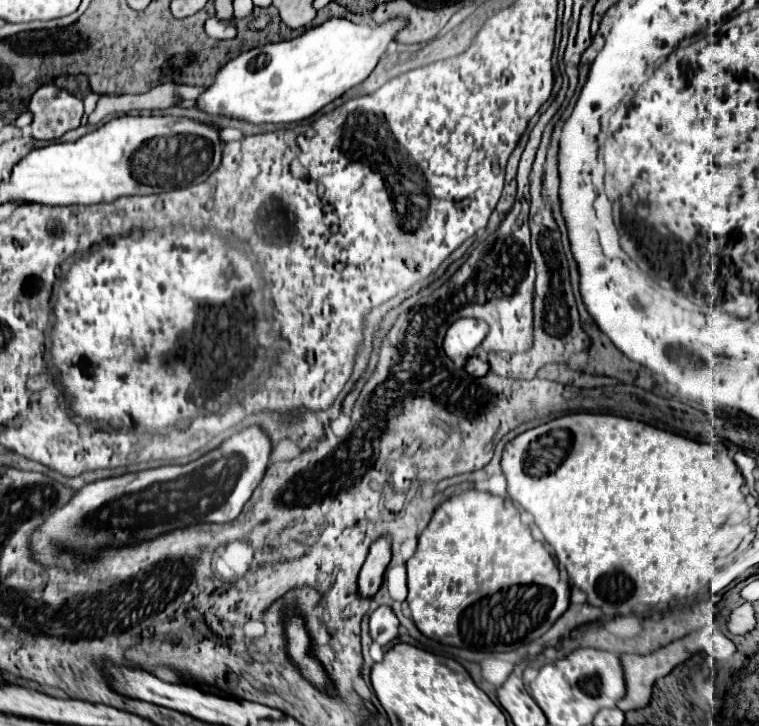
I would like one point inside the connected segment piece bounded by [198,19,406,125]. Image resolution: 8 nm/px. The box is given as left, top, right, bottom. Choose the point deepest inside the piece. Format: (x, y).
(284, 82)

